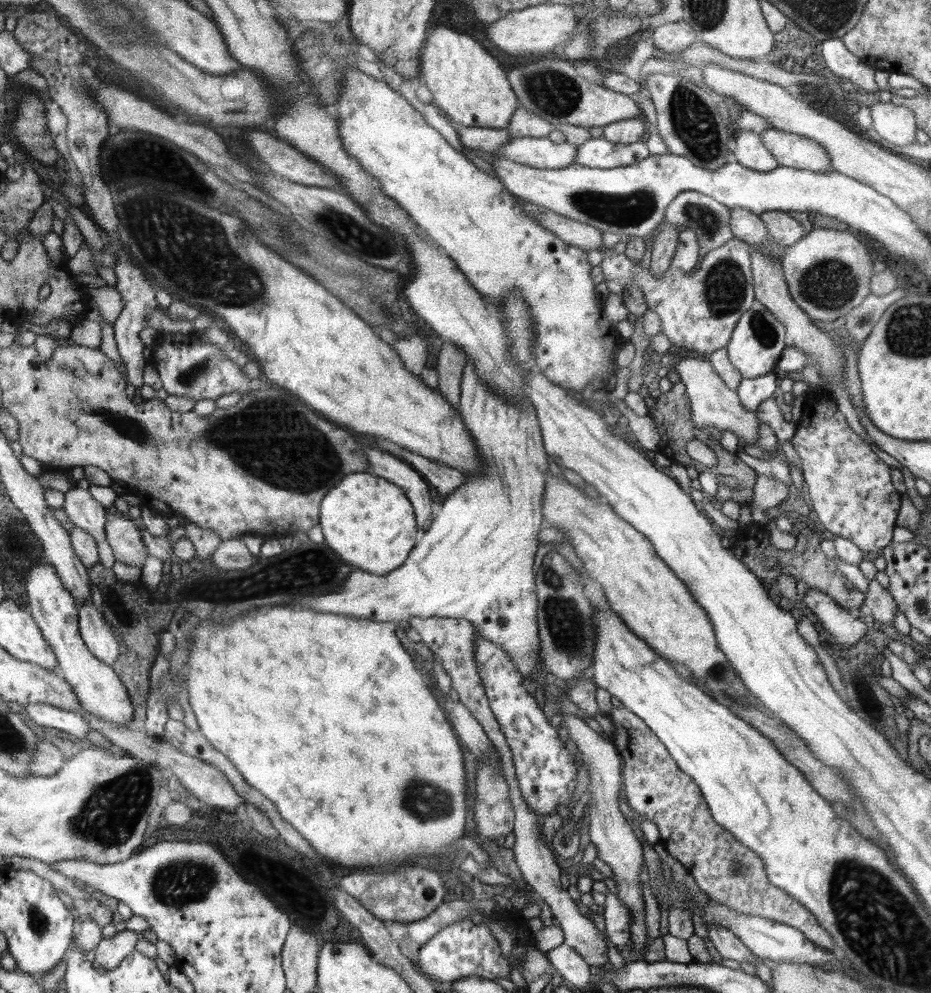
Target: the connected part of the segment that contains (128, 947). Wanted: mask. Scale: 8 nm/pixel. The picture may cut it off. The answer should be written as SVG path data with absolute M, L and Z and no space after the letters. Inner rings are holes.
M134 930L118 931L111 938L102 939L98 943L94 949L94 960L106 971L112 971L135 949L139 938Z

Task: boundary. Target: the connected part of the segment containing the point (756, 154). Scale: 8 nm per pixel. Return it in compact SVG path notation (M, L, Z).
M741 130L736 137L733 159L758 172L770 172L779 165L776 158L762 144L762 136L750 130Z

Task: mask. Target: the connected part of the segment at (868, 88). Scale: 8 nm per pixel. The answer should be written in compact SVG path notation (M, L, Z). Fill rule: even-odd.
M842 39L824 40L821 55L830 72L841 78L848 78L864 94L874 94L879 91L878 84L874 81L876 69L874 65L870 65L852 54Z

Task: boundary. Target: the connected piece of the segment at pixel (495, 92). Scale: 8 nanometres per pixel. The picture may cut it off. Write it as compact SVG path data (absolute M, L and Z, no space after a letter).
M442 24L429 29L422 50L421 76L437 106L461 127L508 128L519 102L502 65L470 36Z

